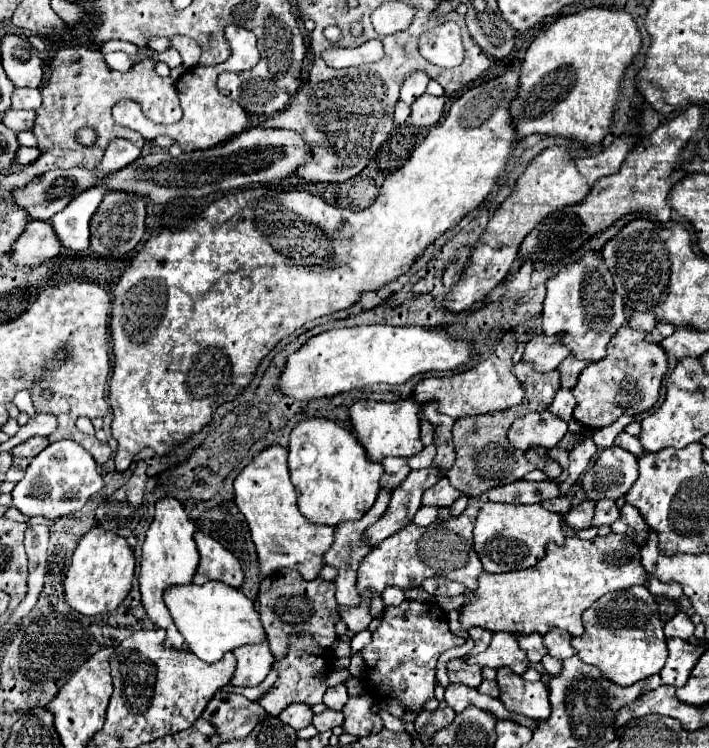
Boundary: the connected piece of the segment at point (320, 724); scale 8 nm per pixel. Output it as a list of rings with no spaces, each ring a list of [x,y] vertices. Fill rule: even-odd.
[[[323,710],[321,714],[315,714],[313,716],[313,726],[319,730],[319,732],[325,732],[325,730],[331,730],[335,726],[341,726],[343,724],[343,712],[335,712],[335,710]]]

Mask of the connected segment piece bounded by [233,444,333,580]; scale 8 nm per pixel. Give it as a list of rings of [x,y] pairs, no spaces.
[[[273,444],[261,450],[241,470],[233,486],[237,508],[243,512],[251,530],[253,544],[257,548],[261,578],[281,568],[299,570],[305,580],[317,578],[319,568],[323,566],[323,554],[333,544],[333,528],[305,522],[303,514],[299,512],[297,492],[289,480],[287,448],[281,444]]]

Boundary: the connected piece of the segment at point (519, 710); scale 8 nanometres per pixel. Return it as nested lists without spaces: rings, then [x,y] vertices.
[[[499,668],[497,684],[501,690],[499,700],[507,710],[515,710],[515,714],[523,714],[531,720],[545,720],[551,714],[549,708],[549,692],[547,686],[539,682],[527,682],[517,676],[513,670]]]

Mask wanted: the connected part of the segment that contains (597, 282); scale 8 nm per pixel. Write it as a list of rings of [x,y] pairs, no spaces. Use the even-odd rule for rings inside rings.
[[[589,250],[573,264],[565,264],[547,280],[547,296],[543,302],[543,332],[563,332],[563,344],[579,360],[595,362],[605,356],[605,348],[613,334],[625,324],[623,298],[615,292],[611,272],[603,262],[603,254]]]

